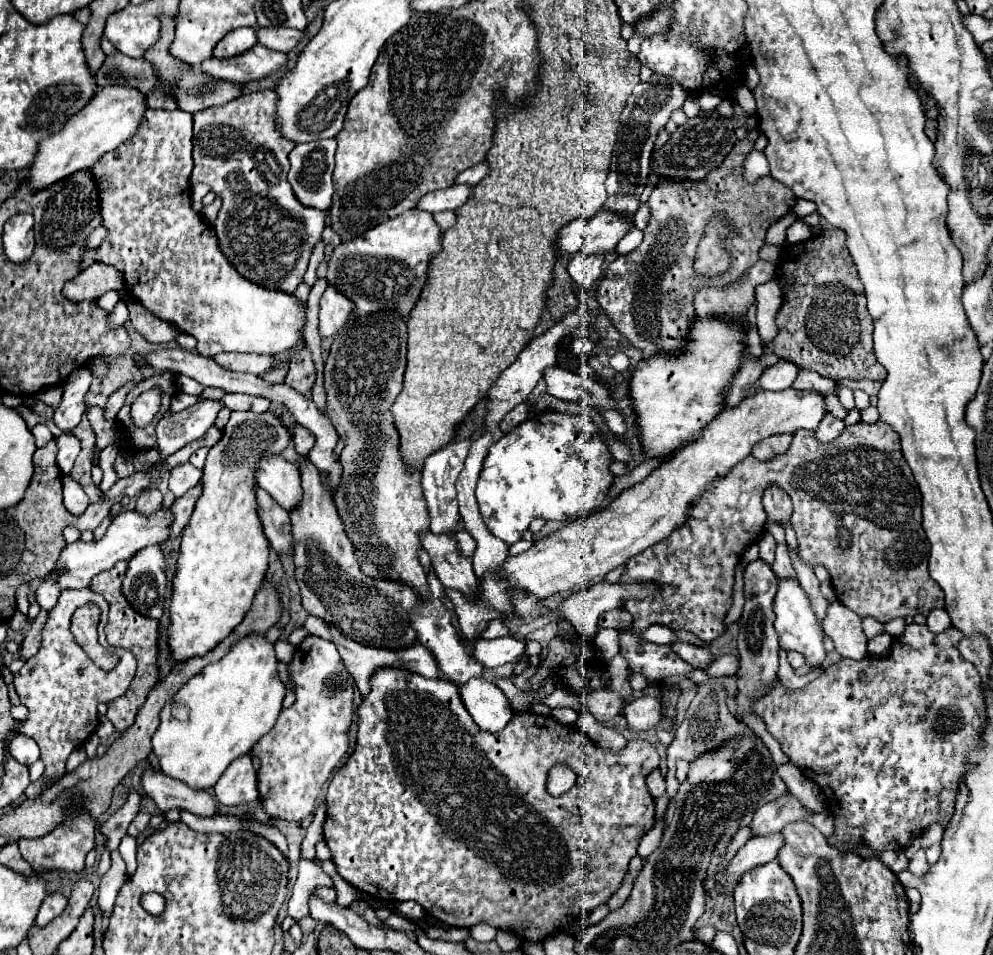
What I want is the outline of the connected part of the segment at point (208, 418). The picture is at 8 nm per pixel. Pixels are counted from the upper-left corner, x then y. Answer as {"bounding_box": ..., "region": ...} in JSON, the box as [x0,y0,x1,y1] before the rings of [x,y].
{"bounding_box":[156,399,222,463],"region":[[[208,399],[170,417],[162,417],[156,425],[158,435],[156,449],[160,453],[158,463],[164,463],[172,453],[188,445],[190,441],[200,439],[204,431],[208,431],[208,427],[214,423],[220,409],[222,409],[220,401]]]}

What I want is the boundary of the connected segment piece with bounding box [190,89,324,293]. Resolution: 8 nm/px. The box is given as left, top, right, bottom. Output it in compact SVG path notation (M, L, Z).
M266 89L242 95L222 107L194 113L194 171L190 183L208 183L210 189L222 197L222 209L212 227L218 235L222 253L232 261L232 265L256 285L272 291L294 293L302 283L312 249L322 235L324 213L296 203L296 197L292 195L286 175L290 169L288 153L292 151L294 143L276 131L274 111L276 93Z

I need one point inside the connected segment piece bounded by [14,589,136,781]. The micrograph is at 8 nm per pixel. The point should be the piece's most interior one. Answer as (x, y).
(61, 687)

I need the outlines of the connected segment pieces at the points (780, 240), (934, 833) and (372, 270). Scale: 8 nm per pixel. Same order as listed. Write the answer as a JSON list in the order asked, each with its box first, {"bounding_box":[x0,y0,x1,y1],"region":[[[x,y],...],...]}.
[{"bounding_box":[766,211,796,246],"region":[[[788,211],[784,217],[780,217],[766,233],[766,244],[781,246],[787,240],[786,229],[796,221],[796,213]]]},{"bounding_box":[920,825,944,849],"region":[[[940,825],[928,827],[928,829],[920,835],[920,845],[922,845],[922,849],[926,849],[926,847],[930,847],[930,845],[934,845],[934,843],[940,843],[940,841],[942,841],[942,833],[944,833],[944,829],[942,829]]]},{"bounding_box":[326,209,440,315],"region":[[[408,209],[396,219],[388,219],[350,241],[342,241],[328,261],[326,281],[352,299],[354,315],[368,315],[382,309],[408,315],[424,287],[430,257],[440,251],[440,233],[432,215]]]}]

